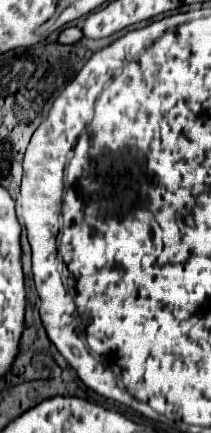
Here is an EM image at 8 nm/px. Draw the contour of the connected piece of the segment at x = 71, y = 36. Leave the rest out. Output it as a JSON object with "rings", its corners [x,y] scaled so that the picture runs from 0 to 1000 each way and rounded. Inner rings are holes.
{"rings":[[[365,60],[308,65],[308,69],[280,79],[280,97],[289,97],[289,102],[355,102],[355,97],[374,97],[384,88],[393,88],[393,74],[384,74],[384,65],[365,65]]]}

